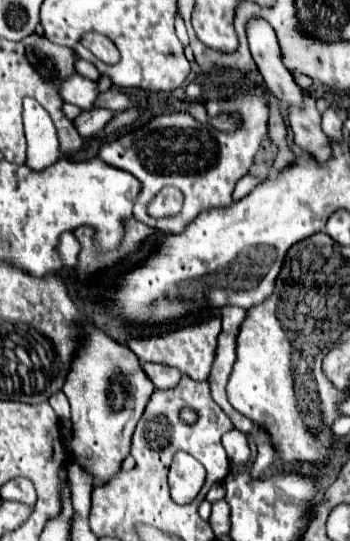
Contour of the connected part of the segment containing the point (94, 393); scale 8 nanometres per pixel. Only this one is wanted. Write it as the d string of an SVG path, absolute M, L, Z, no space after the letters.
M93 328L87 332L83 346L77 350L77 356L73 358L73 368L69 372L69 380L65 382L63 392L71 402L71 422L73 422L73 438L71 438L71 446L69 446L71 458L87 474L91 474L93 480L97 480L95 486L105 484L121 470L121 462L129 454L133 430L145 410L145 404L149 402L153 384L149 384L149 378L145 376L137 356L127 346L117 344L105 332Z

